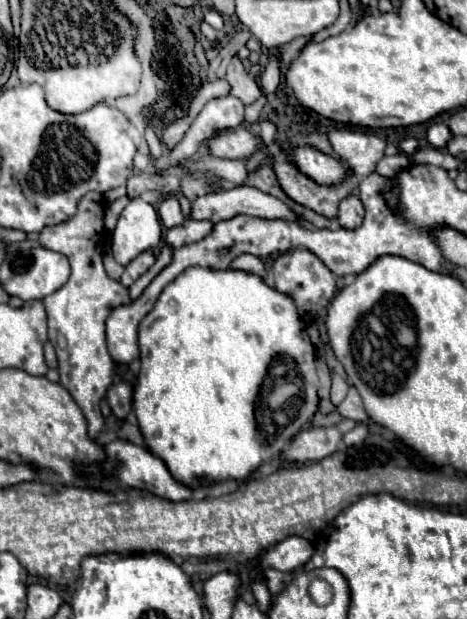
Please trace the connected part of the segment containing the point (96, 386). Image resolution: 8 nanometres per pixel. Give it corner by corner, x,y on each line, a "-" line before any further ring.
87,194
87,198
79,202
75,218
61,222
59,226
47,226
39,234
39,242
43,248
65,254
71,264
71,276
67,284
61,286
55,294
43,298
43,306
49,322
49,342
55,346
59,360
59,382
69,390
77,406
83,410
89,438
97,440
105,422
101,414
99,424
99,404
115,376
115,360
111,358
105,344
105,322
111,310
131,302
129,290
123,284
111,280
103,268
103,194

